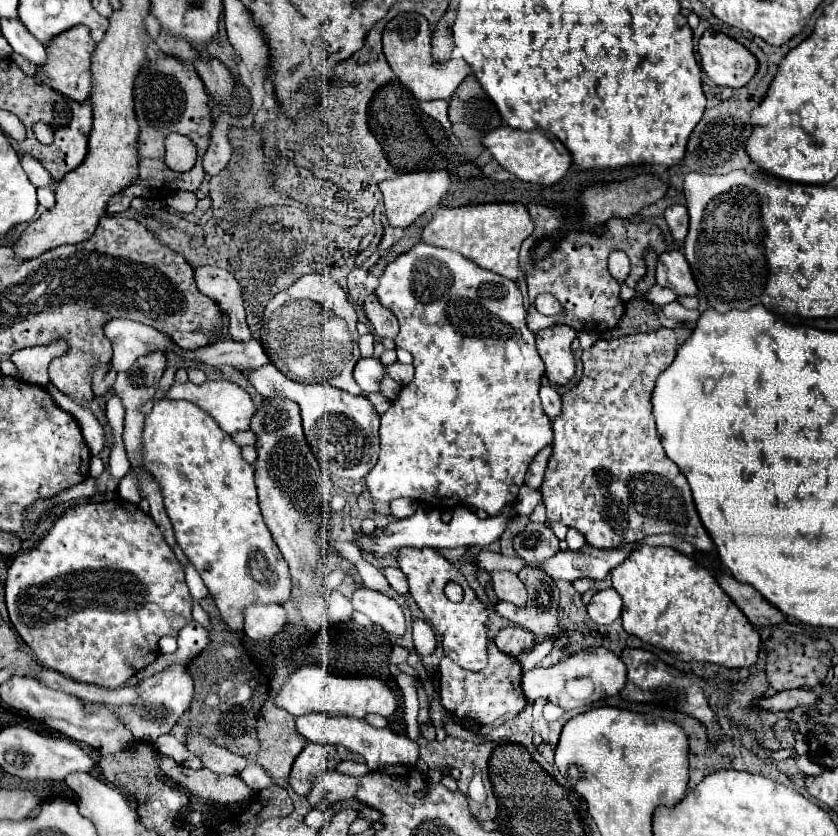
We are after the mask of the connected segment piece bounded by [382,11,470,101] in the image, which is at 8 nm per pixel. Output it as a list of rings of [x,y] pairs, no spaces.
[[[414,11],[402,13],[386,23],[386,29],[382,33],[384,57],[390,65],[390,69],[400,79],[400,83],[406,85],[416,99],[420,99],[420,101],[446,99],[448,101],[450,95],[454,93],[454,89],[462,83],[462,79],[466,75],[470,75],[470,65],[464,59],[450,59],[450,61],[438,63],[438,67],[434,67],[436,63],[430,55],[430,35],[432,35],[432,31],[430,31],[430,25],[424,15],[414,13]]]

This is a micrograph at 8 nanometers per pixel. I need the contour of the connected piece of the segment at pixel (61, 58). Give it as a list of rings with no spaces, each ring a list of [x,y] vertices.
[[[82,25],[72,27],[72,29],[64,31],[62,35],[58,35],[58,39],[52,39],[52,43],[46,47],[48,63],[44,67],[38,67],[38,75],[54,91],[58,91],[58,93],[62,93],[78,103],[84,103],[84,101],[88,101],[88,97],[92,93],[90,59],[92,59],[94,47],[96,47],[96,43],[92,41],[88,27],[82,27]]]

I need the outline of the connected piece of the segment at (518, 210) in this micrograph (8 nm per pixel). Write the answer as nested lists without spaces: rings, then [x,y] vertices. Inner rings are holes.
[[[521,202],[484,203],[484,205],[464,205],[456,209],[438,209],[432,221],[422,231],[422,241],[428,245],[438,245],[464,255],[482,269],[504,275],[512,281],[524,277],[518,267],[518,251],[522,241],[532,233],[534,223]]]

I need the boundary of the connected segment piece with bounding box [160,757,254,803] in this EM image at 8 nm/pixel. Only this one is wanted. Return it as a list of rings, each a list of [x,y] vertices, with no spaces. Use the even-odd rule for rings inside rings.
[[[164,757],[160,767],[170,779],[184,785],[192,795],[198,795],[200,799],[212,803],[236,803],[246,801],[254,795],[254,791],[246,787],[246,783],[242,783],[238,775],[218,775],[210,769],[186,769],[182,765],[176,765],[172,757]]]

